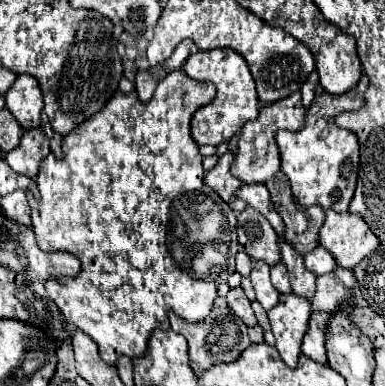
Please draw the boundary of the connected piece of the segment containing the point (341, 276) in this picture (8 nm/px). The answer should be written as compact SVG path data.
M337 267L335 271L317 277L315 297L311 299L313 311L331 313L341 301L345 301L351 295L353 285L355 285L355 273L343 267Z

